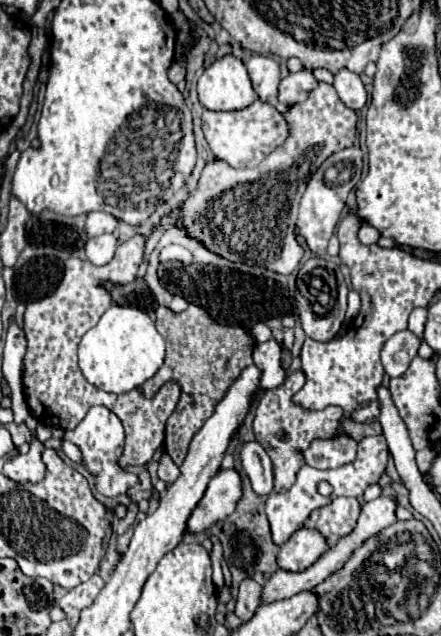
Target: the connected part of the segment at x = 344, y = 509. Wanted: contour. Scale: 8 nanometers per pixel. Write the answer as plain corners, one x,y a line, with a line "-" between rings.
336,498
332,504
314,510
304,522
304,528
318,530
324,536
328,548
332,548
340,536
356,528
360,511
360,502
356,498

